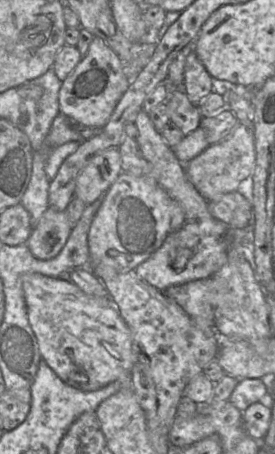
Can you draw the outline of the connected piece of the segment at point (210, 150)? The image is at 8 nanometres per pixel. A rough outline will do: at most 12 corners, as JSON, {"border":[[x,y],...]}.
{"border":[[239,123],[185,165],[207,201],[253,176],[252,128]]}

